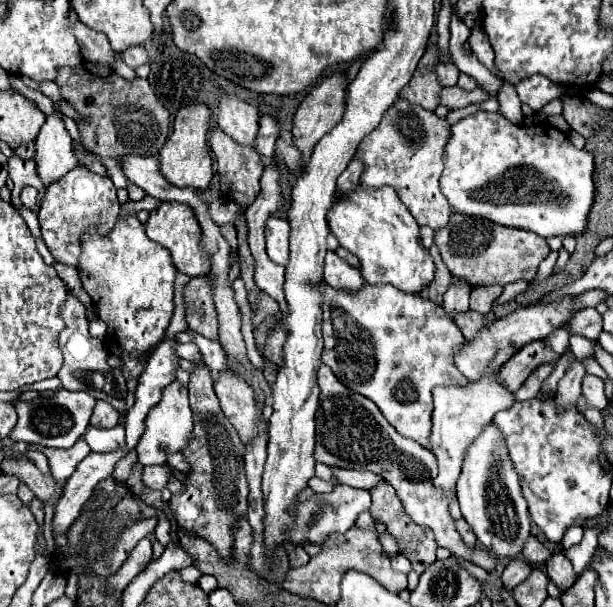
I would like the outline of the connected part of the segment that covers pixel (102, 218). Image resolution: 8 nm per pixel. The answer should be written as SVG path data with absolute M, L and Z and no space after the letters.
M83 166L73 168L63 178L49 184L37 216L39 216L43 240L57 262L77 268L81 254L81 236L89 228L97 228L99 236L109 236L119 216L119 202L115 192L117 188L113 186L111 178L103 178Z

